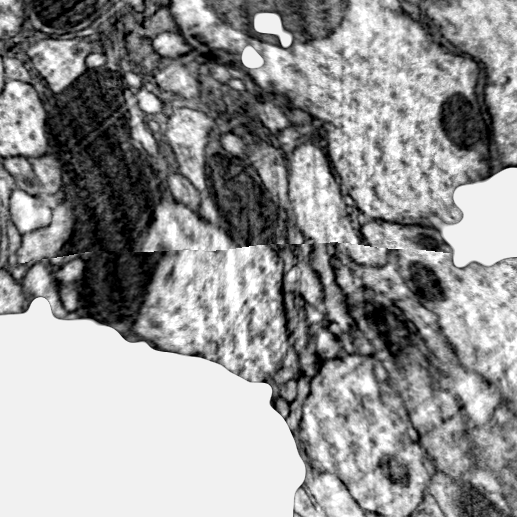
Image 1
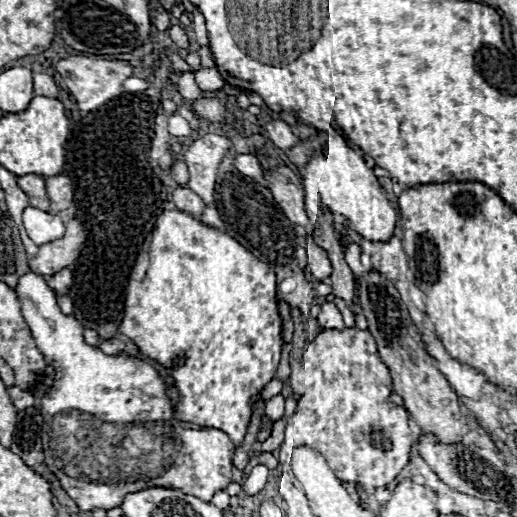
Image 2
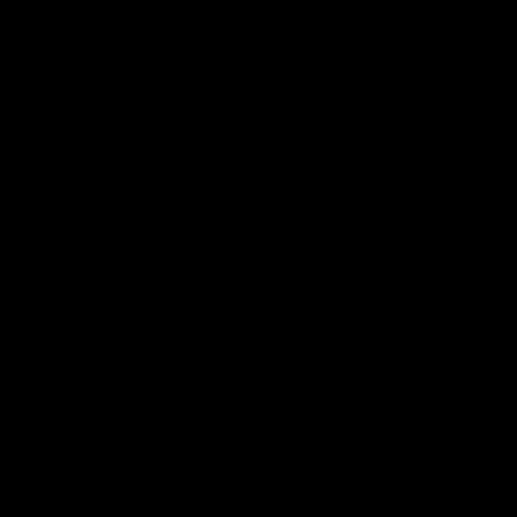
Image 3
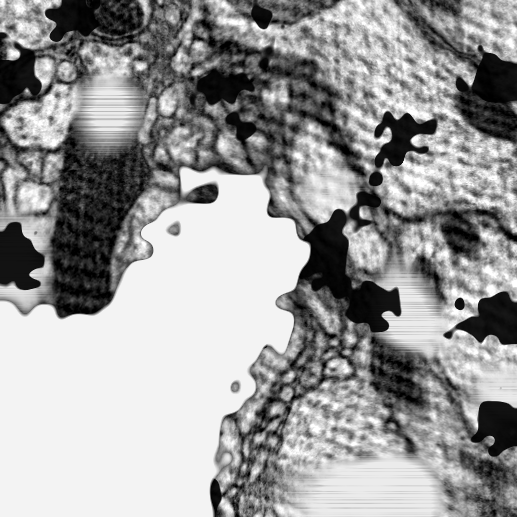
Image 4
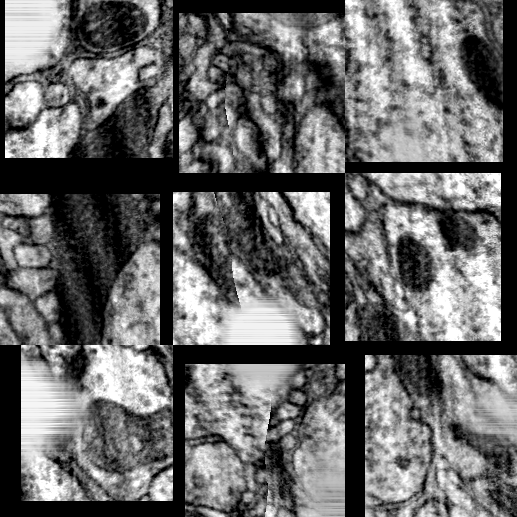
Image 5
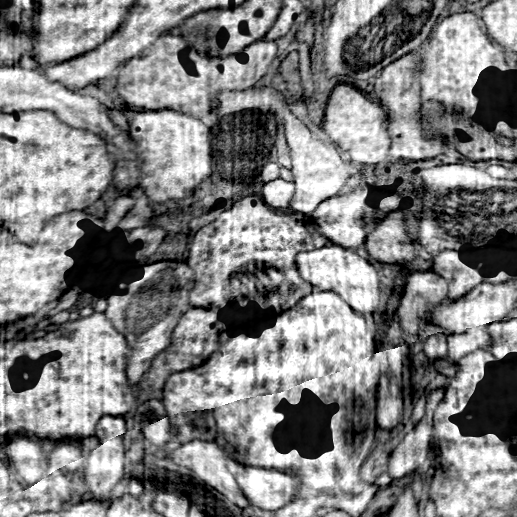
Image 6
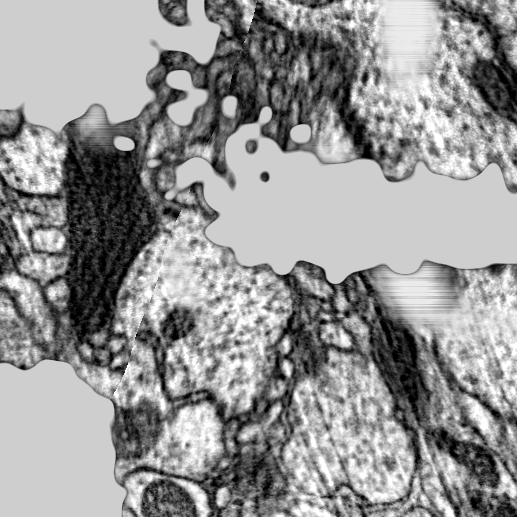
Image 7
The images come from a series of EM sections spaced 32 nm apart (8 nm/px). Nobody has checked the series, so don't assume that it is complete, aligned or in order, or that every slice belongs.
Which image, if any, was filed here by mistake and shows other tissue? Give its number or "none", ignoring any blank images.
6

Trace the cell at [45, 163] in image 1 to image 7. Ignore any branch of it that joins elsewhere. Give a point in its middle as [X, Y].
[57, 209]

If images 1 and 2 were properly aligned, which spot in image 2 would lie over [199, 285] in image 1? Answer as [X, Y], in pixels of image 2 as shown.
[176, 288]

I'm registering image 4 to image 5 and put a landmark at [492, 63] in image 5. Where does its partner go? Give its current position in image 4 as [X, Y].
[492, 111]

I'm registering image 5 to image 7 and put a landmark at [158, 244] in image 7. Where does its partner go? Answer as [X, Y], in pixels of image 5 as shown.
[144, 254]

